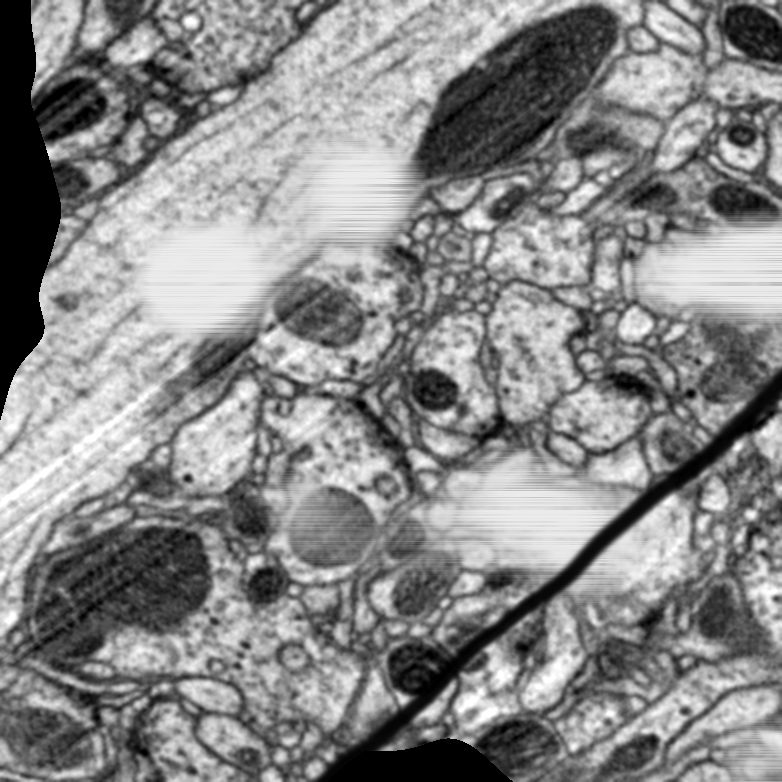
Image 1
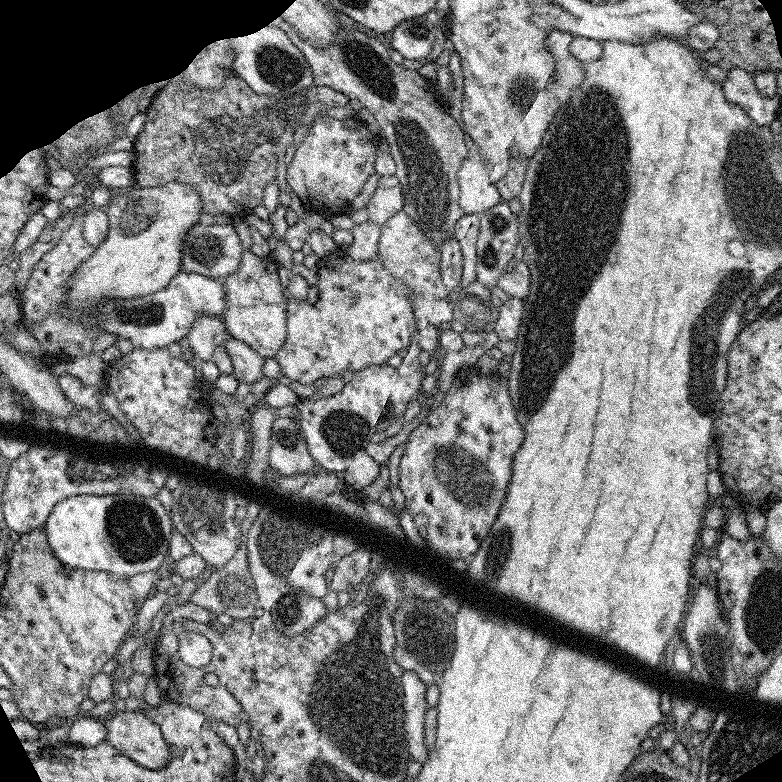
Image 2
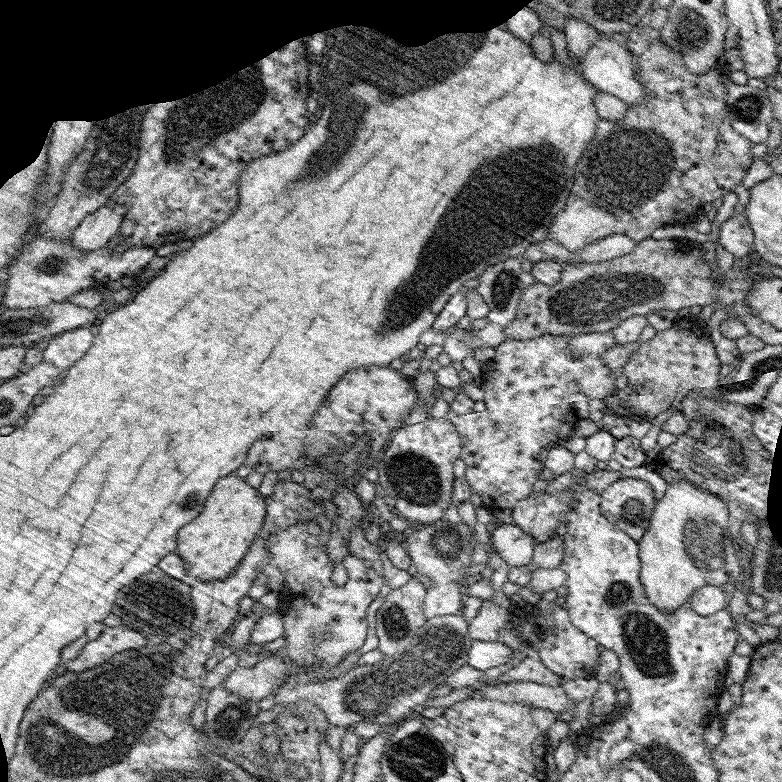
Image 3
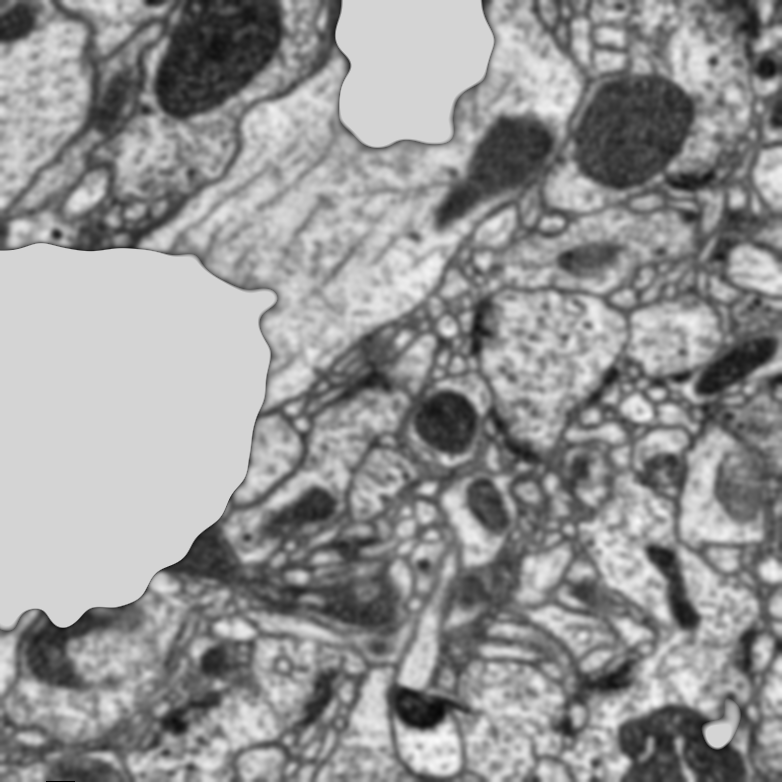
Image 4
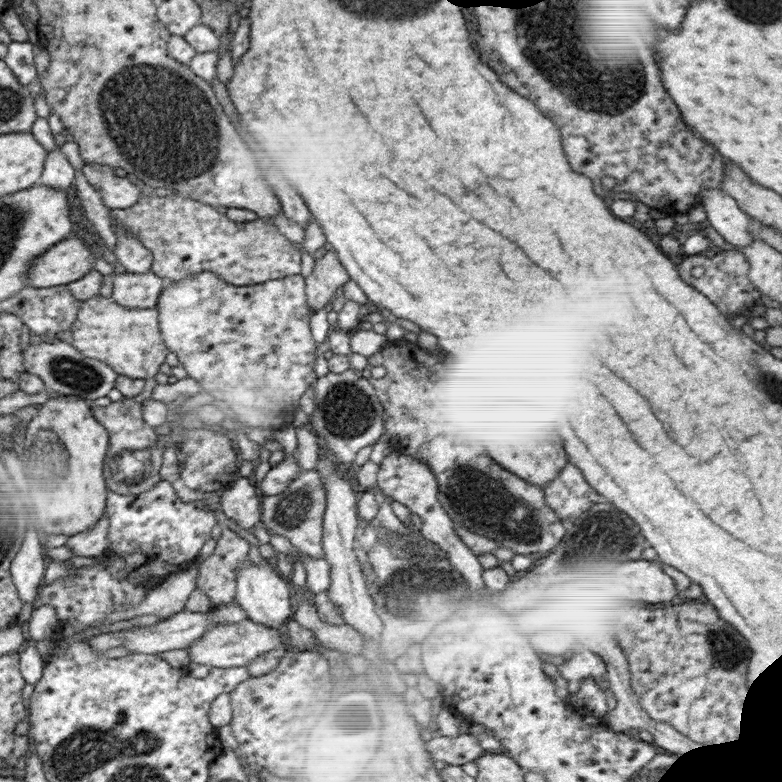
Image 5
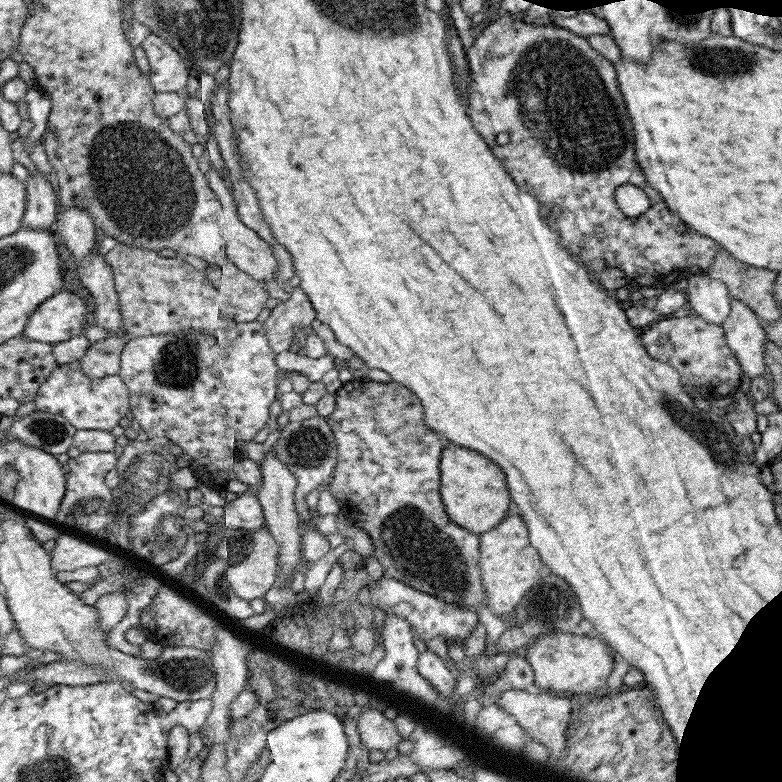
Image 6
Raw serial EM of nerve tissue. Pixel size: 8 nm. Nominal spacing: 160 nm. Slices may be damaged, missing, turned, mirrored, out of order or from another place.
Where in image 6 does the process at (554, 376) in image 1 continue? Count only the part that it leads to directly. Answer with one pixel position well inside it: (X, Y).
(220, 404)

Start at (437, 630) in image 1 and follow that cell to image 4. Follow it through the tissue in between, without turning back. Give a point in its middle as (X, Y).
(521, 715)

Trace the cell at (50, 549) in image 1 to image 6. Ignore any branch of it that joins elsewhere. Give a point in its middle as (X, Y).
(568, 664)

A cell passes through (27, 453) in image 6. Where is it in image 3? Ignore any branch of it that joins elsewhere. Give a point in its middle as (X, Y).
(684, 548)

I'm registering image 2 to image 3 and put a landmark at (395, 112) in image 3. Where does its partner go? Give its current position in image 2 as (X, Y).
(711, 242)

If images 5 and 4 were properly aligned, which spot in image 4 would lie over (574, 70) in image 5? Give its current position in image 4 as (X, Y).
(219, 76)

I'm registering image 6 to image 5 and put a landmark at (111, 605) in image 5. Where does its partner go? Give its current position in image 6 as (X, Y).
(78, 628)

